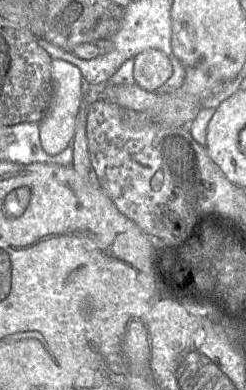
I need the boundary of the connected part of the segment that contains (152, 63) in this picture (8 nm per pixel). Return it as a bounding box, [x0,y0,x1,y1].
[134,49,173,92]

